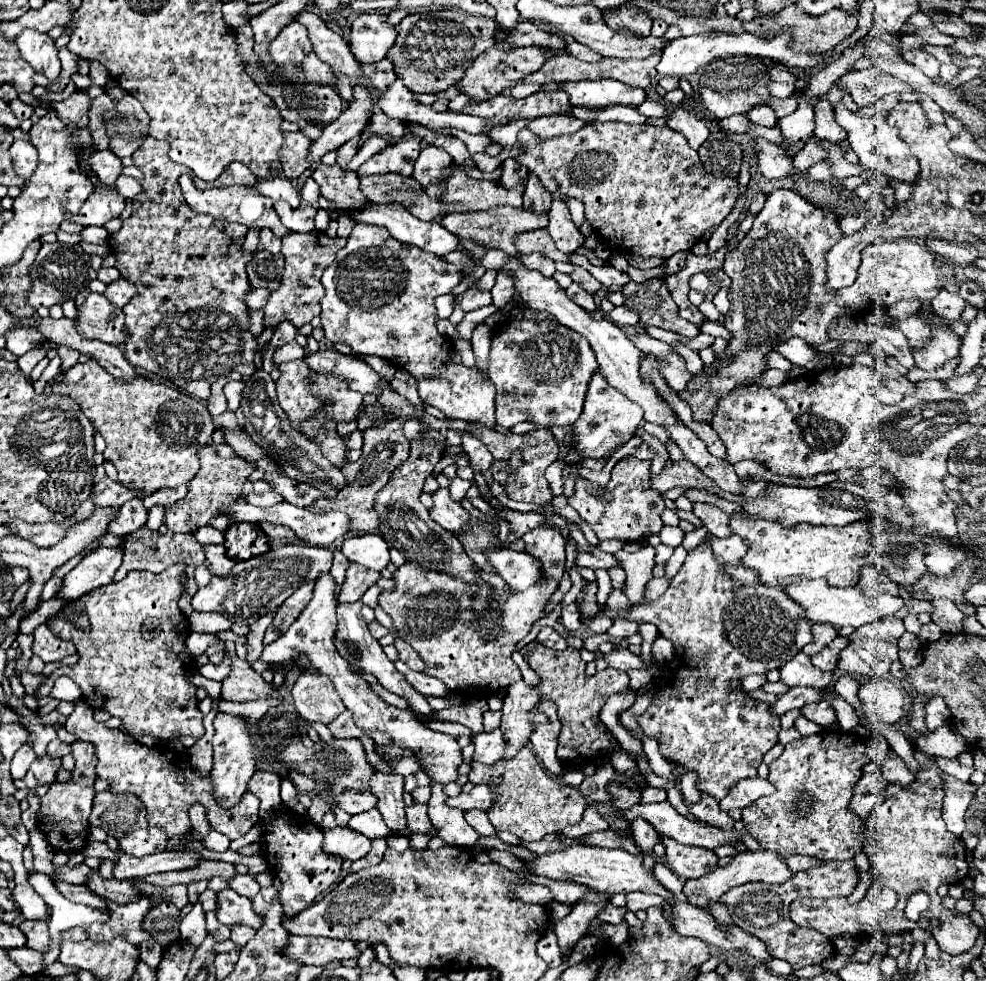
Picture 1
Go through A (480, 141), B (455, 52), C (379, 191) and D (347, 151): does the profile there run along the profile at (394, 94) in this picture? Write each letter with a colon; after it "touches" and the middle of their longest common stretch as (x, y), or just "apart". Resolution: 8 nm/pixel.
A: touches (462, 130)
B: touches (405, 86)
C: apart
D: apart

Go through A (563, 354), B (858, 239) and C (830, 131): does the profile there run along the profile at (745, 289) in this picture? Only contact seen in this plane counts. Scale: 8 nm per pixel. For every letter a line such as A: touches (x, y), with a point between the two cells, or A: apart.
A: apart
B: touches (826, 265)
C: apart

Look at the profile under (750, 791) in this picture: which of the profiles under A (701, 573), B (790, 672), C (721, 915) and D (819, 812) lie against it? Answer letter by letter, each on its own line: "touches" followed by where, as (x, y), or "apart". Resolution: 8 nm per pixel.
A: touches (736, 785)
B: apart
C: apart
D: touches (764, 795)

